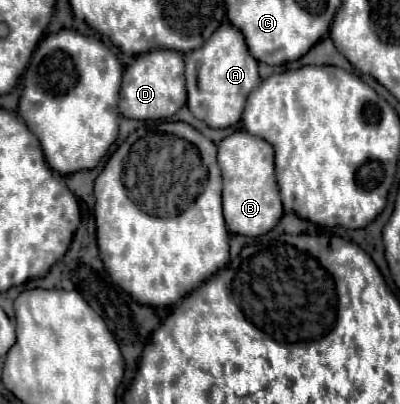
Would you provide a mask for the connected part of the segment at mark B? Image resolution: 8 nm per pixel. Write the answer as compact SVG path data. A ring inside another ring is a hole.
M244 130L230 134L218 144L218 164L224 176L224 220L232 234L262 236L282 218L282 202L274 178L274 148Z

